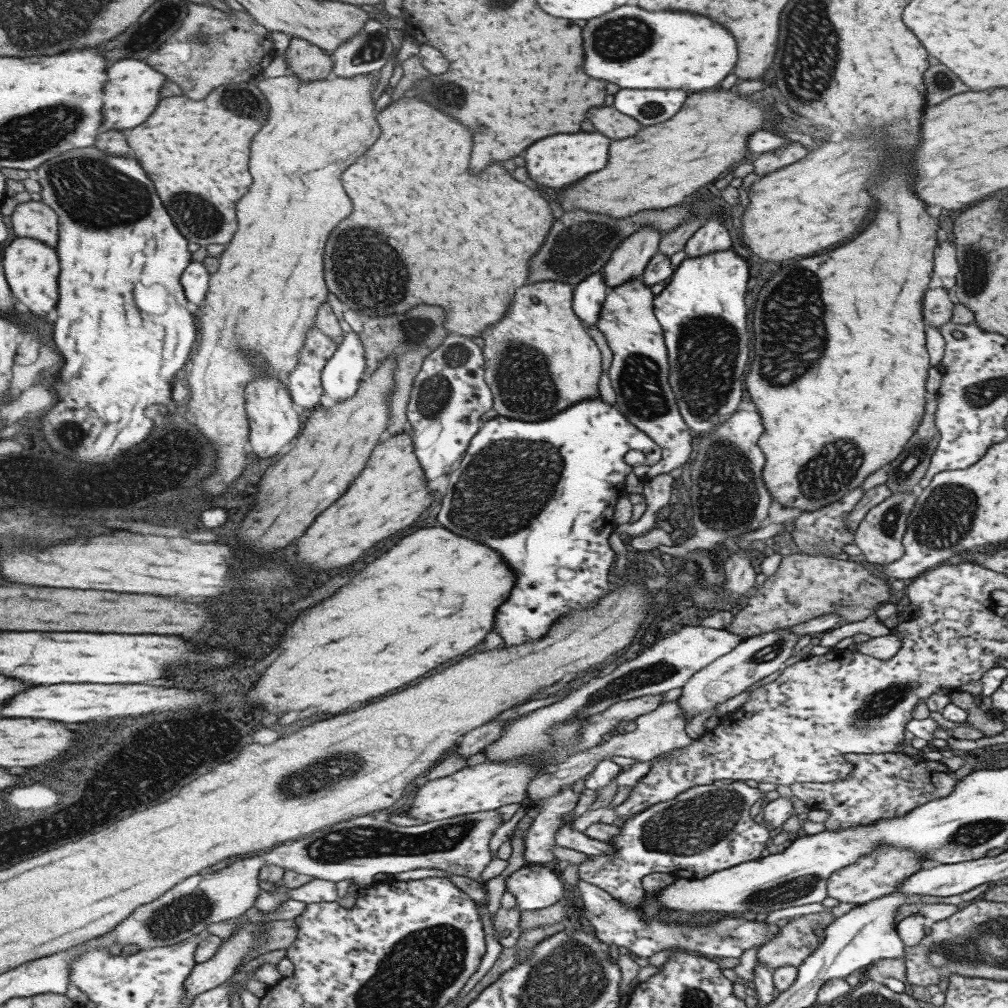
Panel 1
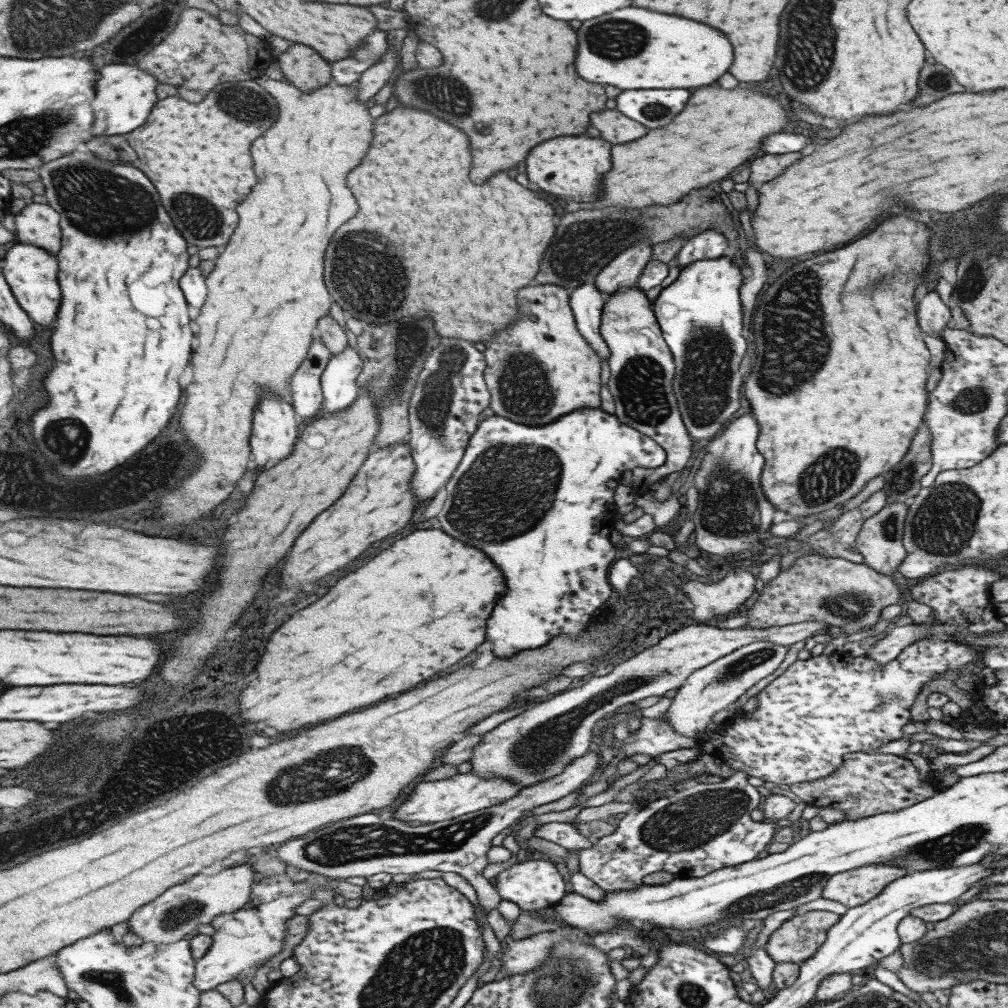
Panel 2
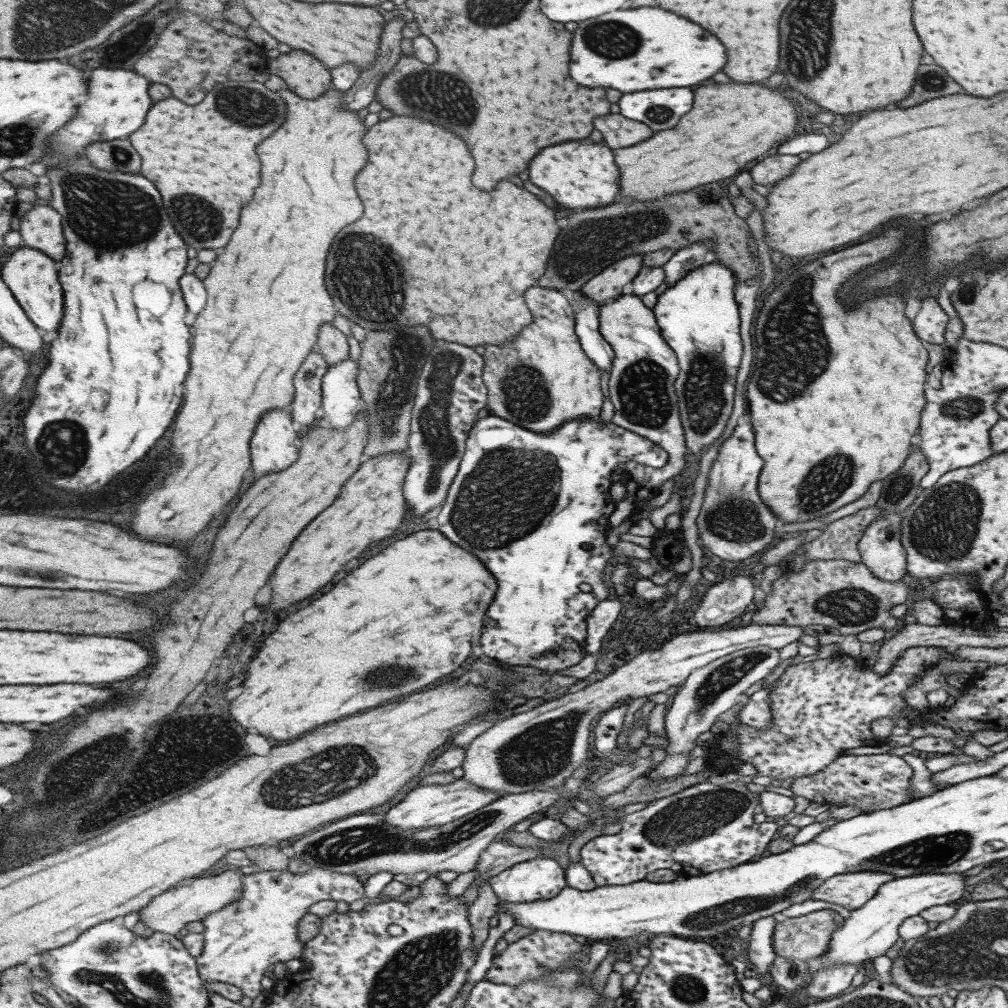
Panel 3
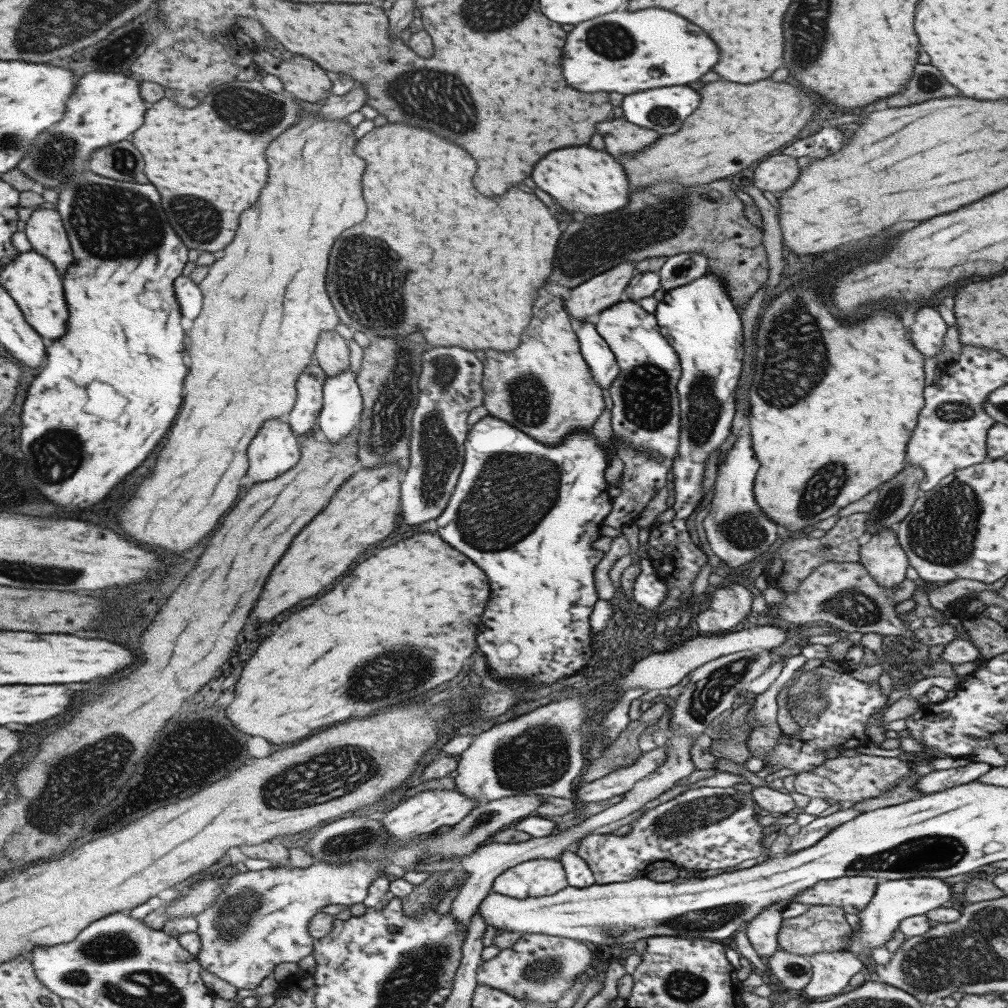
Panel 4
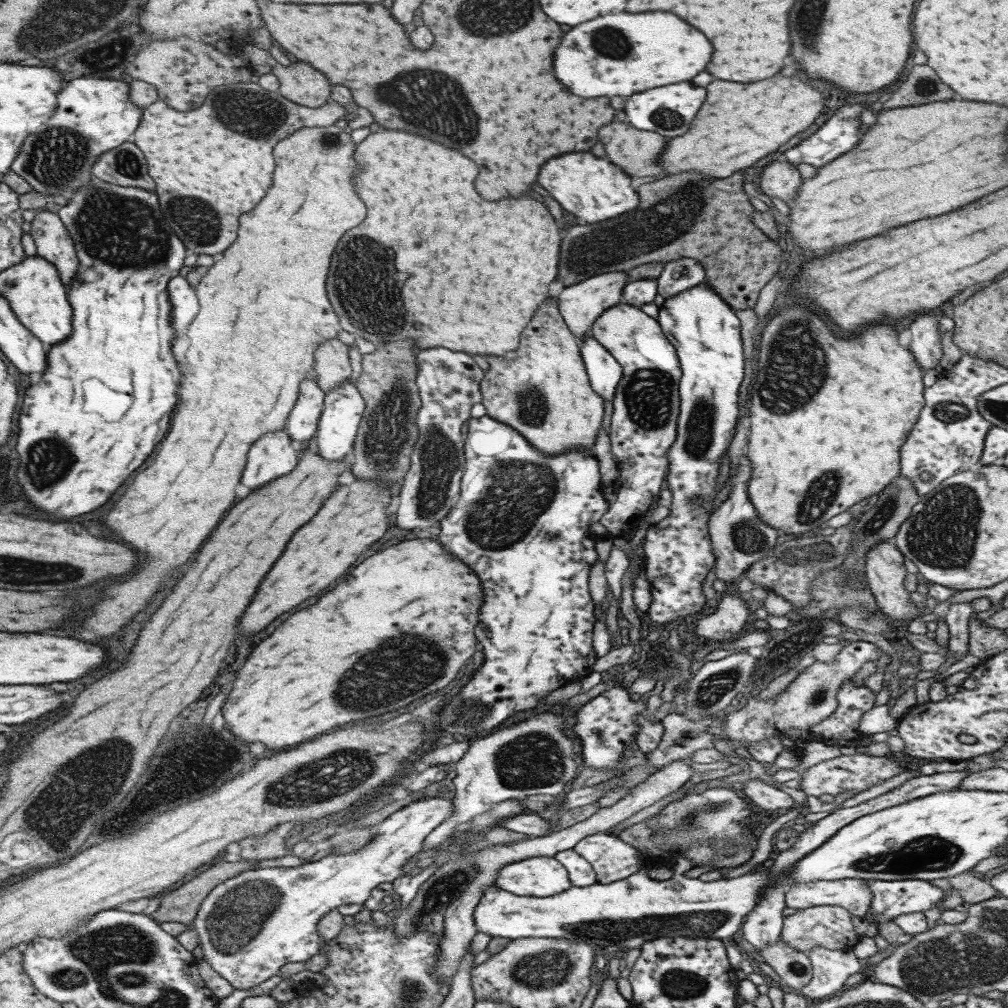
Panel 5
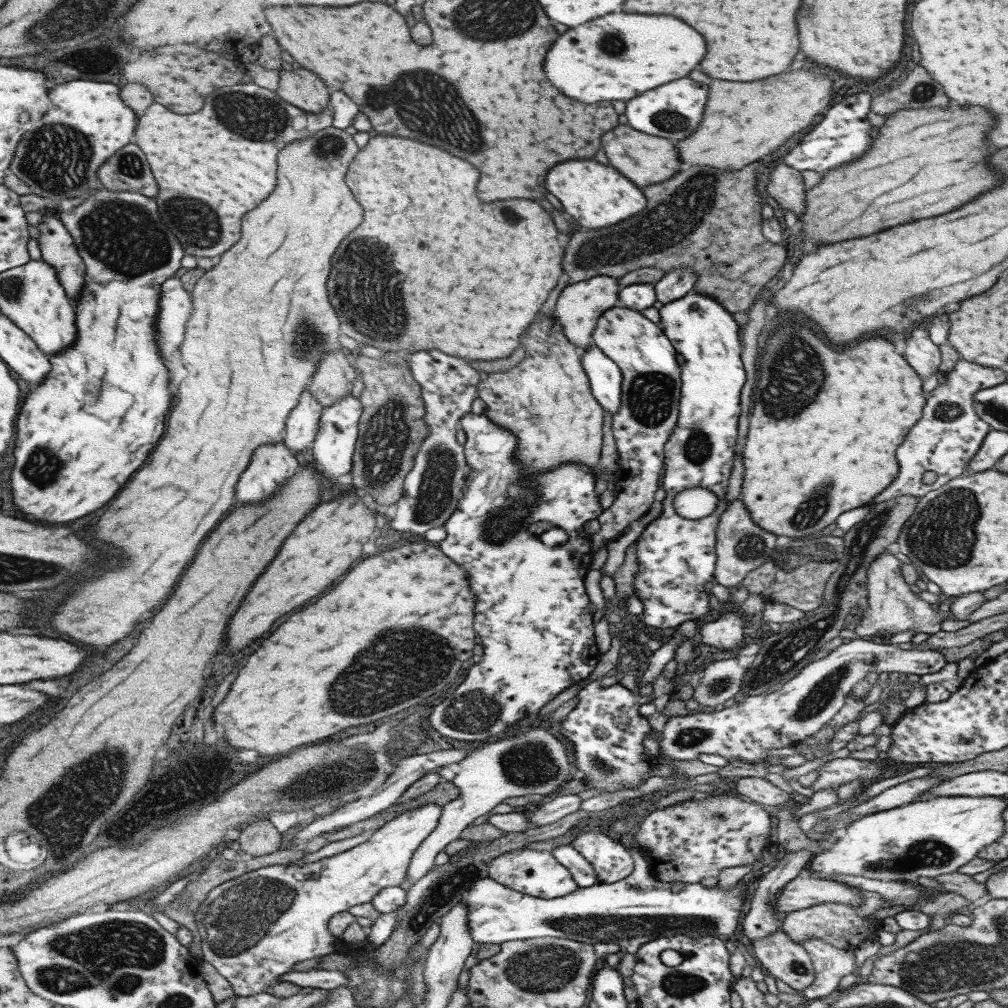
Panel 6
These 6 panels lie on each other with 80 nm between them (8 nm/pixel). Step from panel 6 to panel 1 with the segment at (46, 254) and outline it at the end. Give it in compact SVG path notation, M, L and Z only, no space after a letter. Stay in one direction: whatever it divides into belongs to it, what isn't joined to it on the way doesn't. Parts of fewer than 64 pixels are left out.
M42 200L17 204L11 218L11 230L16 237L35 238L55 249L59 246L59 216Z

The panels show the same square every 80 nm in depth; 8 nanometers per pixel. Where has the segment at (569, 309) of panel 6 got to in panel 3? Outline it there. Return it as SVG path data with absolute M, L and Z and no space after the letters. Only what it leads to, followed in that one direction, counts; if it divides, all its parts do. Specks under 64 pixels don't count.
M633 254L617 260L590 278L579 292L583 294L583 298L595 301L598 306L619 298L623 285L631 283L641 268L641 259L643 259L641 254Z

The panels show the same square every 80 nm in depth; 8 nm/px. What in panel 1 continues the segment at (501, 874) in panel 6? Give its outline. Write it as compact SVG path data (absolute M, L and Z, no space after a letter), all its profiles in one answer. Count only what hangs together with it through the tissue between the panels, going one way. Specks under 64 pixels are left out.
M524 864L505 879L505 891L510 892L520 910L539 910L554 905L565 893L559 878L549 865Z

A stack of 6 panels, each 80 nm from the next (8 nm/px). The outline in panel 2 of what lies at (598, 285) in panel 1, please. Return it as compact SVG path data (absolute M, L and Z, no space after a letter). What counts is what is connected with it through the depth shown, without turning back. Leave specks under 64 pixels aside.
M591 283L581 284L568 294L568 303L579 334L590 344L599 360L608 360L609 351L598 331L605 297Z

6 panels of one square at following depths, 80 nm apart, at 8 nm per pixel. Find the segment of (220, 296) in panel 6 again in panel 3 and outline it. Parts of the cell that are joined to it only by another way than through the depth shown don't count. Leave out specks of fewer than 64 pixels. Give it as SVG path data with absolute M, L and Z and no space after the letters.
M328 88L313 100L298 97L289 89L281 89L276 93L284 102L286 112L282 123L273 131L273 134L267 136L261 144L257 144L257 158L259 158L259 164L261 164L261 170L259 170L261 184L253 192L253 200L249 202L251 206L241 208L239 224L231 234L231 242L227 242L227 246L223 247L223 252L216 256L212 262L207 276L202 278L201 284L205 288L206 303L198 312L195 321L188 328L191 333L191 340L193 340L188 355L189 368L182 384L184 388L182 404L174 416L175 424L173 424L173 436L171 436L171 450L177 456L177 464L175 464L175 468L171 468L173 478L165 478L163 484L159 484L159 488L155 488L139 504L139 508L135 510L133 522L131 522L131 530L137 536L145 538L145 540L165 540L167 544L185 542L185 540L193 538L197 532L201 532L207 526L207 522L235 496L235 492L239 488L239 482L241 482L245 470L249 468L249 456L245 456L245 454L247 454L247 446L256 422L265 411L289 409L289 404L294 395L292 376L301 366L301 363L305 361L305 358L309 356L309 351L315 349L319 326L331 323L334 317L334 304L329 294L325 292L325 286L323 286L323 262L325 262L325 254L329 250L329 244L331 244L333 236L343 226L355 222L361 216L361 202L359 202L359 198L355 194L355 188L353 188L353 176L365 164L365 148L363 148L363 143L360 140L366 133L366 128L363 127L363 119L359 118L357 111L344 109L341 106L342 93L344 92L334 88Z

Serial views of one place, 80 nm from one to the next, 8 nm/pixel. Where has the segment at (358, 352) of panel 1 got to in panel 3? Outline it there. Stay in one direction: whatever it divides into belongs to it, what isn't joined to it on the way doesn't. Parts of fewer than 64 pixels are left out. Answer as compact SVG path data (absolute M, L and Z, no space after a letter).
M349 358L326 368L320 378L320 418L325 426L337 430L346 427L362 407L362 397L356 385L357 373L357 363Z

